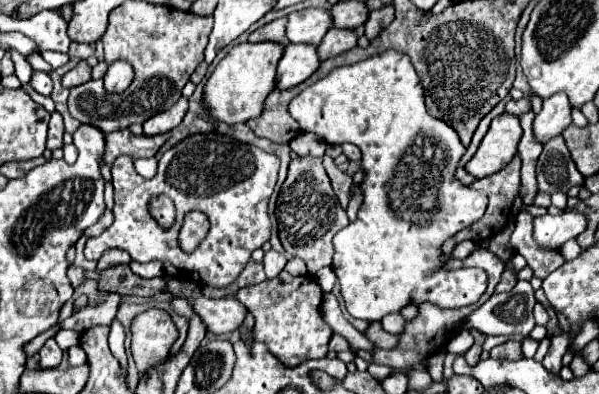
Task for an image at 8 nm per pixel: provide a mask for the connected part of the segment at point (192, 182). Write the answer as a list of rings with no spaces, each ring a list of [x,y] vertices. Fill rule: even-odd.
[[[220,133],[192,135],[168,149],[158,161],[158,175],[150,181],[136,173],[130,157],[118,157],[112,167],[114,223],[102,235],[87,240],[84,255],[98,261],[106,249],[118,247],[128,251],[138,263],[162,261],[166,275],[174,275],[180,281],[228,287],[240,277],[252,251],[260,249],[270,239],[268,199],[278,179],[278,167],[280,159],[274,153],[266,153]],[[158,195],[166,195],[174,201],[174,229],[160,227],[148,211],[150,199]],[[194,209],[208,215],[210,231],[194,253],[182,253],[176,237],[184,215]]]

